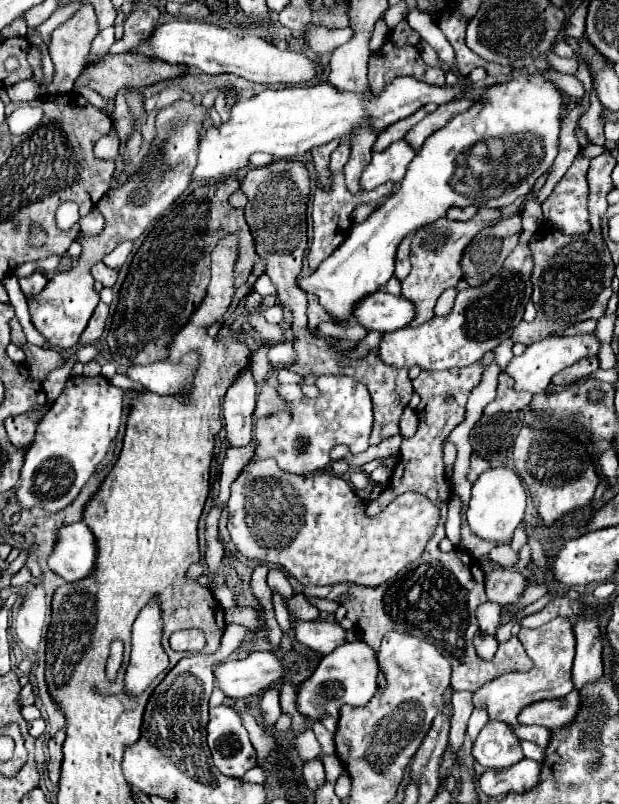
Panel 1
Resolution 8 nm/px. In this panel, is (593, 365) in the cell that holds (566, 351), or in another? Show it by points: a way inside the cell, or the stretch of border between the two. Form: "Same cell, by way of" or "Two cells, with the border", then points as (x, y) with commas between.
Two cells, with the border (551, 385), (553, 376), (565, 368), (589, 357), (597, 358)

